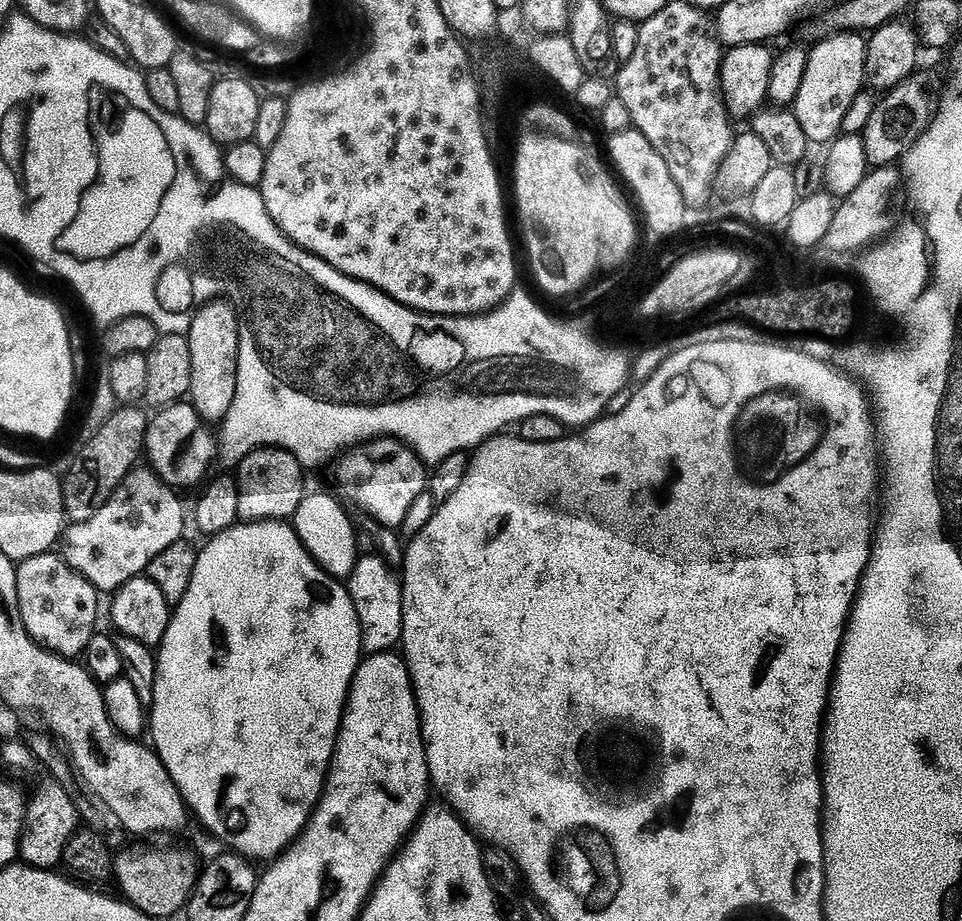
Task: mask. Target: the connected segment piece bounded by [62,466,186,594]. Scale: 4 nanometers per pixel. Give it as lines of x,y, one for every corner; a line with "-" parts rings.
137,466
120,487
98,510
94,518
82,524
72,524
62,537
62,555
70,567
85,576
101,594
115,593
134,577
143,575
147,568
166,547
172,546
177,541
185,539
184,533
184,504
176,497
177,489
161,473
148,466

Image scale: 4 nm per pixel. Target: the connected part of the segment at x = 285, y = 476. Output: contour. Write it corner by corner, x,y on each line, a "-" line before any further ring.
258,448
255,452
249,452
243,457
239,464
239,519
244,522
291,521
306,495
306,489
304,489
306,469
300,463
300,459
284,448

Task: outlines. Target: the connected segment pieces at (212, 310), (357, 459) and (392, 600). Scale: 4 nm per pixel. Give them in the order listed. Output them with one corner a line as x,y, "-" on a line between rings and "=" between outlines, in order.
213,298
197,307
190,330
187,332
192,358
192,391
190,403
203,421
222,422
234,406
234,394
238,388
240,316
232,304
=
377,438
367,445
368,456
364,450
356,450
345,462
344,480
352,487
352,496
357,504
365,508
374,519
380,524
385,524
388,528
399,529
411,506
417,501
418,496
429,487
430,472
423,460
412,451
406,444
401,444
395,438
=
364,554
353,567
351,576
347,577
346,587
354,602
354,610
360,623
360,643
368,654
391,652
404,639
404,586
401,577
380,557
380,554

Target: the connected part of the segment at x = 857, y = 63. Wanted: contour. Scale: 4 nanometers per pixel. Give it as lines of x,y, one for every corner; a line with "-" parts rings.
832,34
829,40
824,40
816,49
808,52
808,65
805,77
802,78
801,89
794,101
794,111
798,122
802,122
802,130
806,130
806,138
813,145
827,145
841,135
840,127
860,92
860,87
866,84
866,69
868,67
868,46
865,37
860,34

